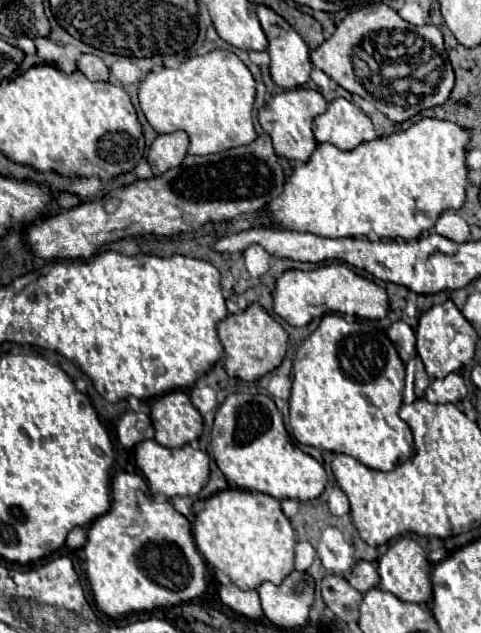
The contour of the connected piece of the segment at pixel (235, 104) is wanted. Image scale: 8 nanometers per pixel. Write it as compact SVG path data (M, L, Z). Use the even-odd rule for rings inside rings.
M230 50L194 56L180 68L162 68L140 82L140 108L158 134L184 130L190 136L188 154L218 154L248 146L258 136L252 122L256 80L246 64Z

